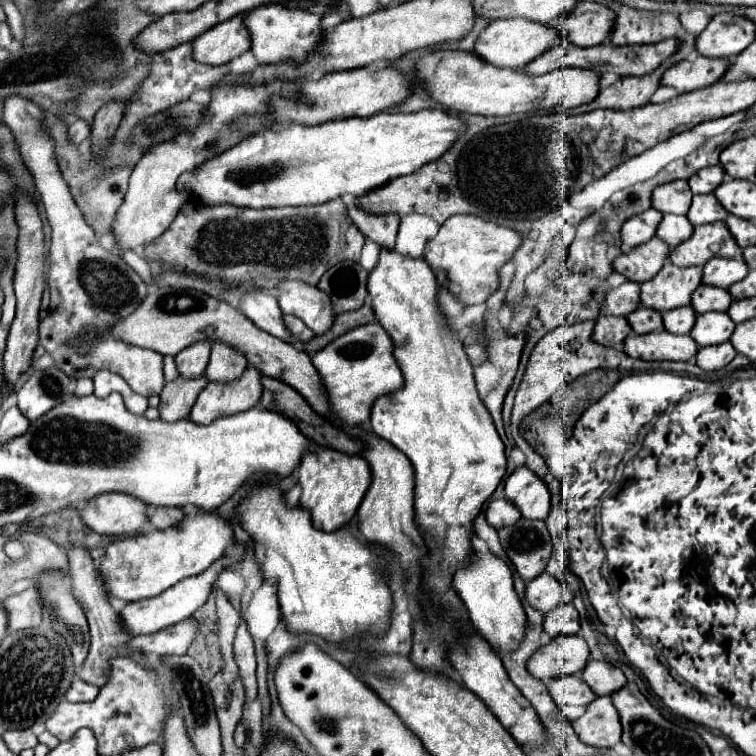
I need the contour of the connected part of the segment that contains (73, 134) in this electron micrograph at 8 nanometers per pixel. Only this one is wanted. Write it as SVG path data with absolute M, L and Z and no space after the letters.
M77 119L75 123L69 125L69 141L75 143L75 145L85 141L89 137L89 133L91 133L91 125L87 121L83 121L83 119Z

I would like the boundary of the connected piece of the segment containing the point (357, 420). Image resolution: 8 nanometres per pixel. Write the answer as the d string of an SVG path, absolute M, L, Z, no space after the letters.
M379 323L351 329L313 355L313 365L327 389L333 415L347 425L369 423L371 407L379 395L389 395L403 387L403 373L393 355L395 343Z

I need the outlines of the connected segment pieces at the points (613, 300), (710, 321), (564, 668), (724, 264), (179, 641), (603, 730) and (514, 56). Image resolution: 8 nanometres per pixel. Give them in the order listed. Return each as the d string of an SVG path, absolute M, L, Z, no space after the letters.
M627 281L625 285L615 287L605 295L605 305L601 307L601 313L627 317L639 307L641 307L641 285Z
M709 311L705 315L697 315L697 323L691 331L691 337L699 343L699 347L719 345L719 343L725 343L731 339L735 327L737 325L729 317L729 313Z
M559 635L529 659L527 669L543 683L549 683L561 675L581 673L587 661L589 647L581 635Z
M713 257L703 267L703 283L717 287L731 287L733 283L745 279L749 273L749 265L743 259L731 257Z
M193 619L181 621L177 625L171 625L167 629L161 629L153 635L139 635L133 637L127 647L131 651L139 651L143 655L185 655L187 647L197 637L197 623Z
M597 697L583 717L573 721L577 737L591 747L615 747L621 741L621 721L611 697Z
M499 19L499 21L491 21L489 27L481 33L479 41L475 43L475 53L499 67L525 67L527 63L531 63L531 59L537 59L537 55L543 55L549 47L557 45L561 37L557 37L559 31L555 29L555 25L541 25L529 19Z

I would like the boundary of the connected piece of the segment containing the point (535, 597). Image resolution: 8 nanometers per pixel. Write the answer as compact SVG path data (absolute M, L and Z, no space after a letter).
M541 573L537 579L527 583L525 597L537 611L549 613L563 603L563 585L549 573Z

